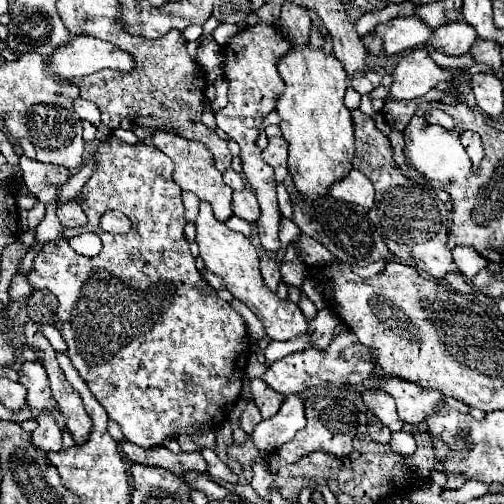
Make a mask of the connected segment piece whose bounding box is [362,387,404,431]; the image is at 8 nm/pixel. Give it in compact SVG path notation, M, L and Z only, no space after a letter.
M368 387L368 389L362 391L362 399L364 399L364 405L366 405L386 427L390 427L392 431L402 431L402 429L404 429L404 421L398 417L398 413L396 413L396 403L394 403L394 399L392 399L388 393Z

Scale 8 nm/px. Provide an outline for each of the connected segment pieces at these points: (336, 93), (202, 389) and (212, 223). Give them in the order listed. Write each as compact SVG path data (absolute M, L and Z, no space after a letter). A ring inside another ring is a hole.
M308 45L292 47L288 55L278 61L278 71L284 81L284 93L276 101L276 113L280 115L282 137L288 143L288 171L294 179L294 185L306 203L314 203L320 197L328 197L332 183L344 179L354 161L354 125L350 111L344 105L346 71L344 65L336 57L328 57L322 49L312 49Z
M114 135L104 137L98 143L98 149L94 153L96 159L96 171L90 175L90 179L86 181L86 185L80 189L80 193L76 195L76 203L84 209L88 223L84 227L68 227L62 231L62 239L50 241L46 243L46 247L42 247L42 251L34 257L34 267L28 275L28 283L34 291L38 289L50 289L56 299L58 299L58 309L56 309L56 329L60 331L66 349L68 349L68 357L72 361L72 365L78 369L80 377L86 381L86 385L90 387L90 391L94 393L94 397L98 399L98 403L102 403L102 407L106 409L108 417L112 421L116 421L124 433L124 437L132 443L136 443L138 447L150 449L160 445L168 435L180 435L180 433L198 433L198 425L208 425L214 427L222 421L228 419L230 409L234 409L236 401L240 399L240 391L242 391L242 375L246 373L246 359L248 359L248 349L250 349L250 341L248 341L248 333L246 333L246 323L244 319L222 299L218 299L216 289L212 289L202 275L198 273L196 265L194 265L194 257L190 255L188 249L188 241L184 239L184 205L180 199L182 189L174 183L172 179L172 171L174 165L170 163L170 159L158 151L154 145L148 145L144 141L136 143L136 145L128 145L124 141L120 141ZM110 209L120 209L126 217L130 217L132 221L132 229L126 235L110 235L104 233L100 229L100 217L110 211ZM80 233L96 233L102 239L102 251L96 257L84 257L80 253L76 253L70 245L68 245L68 235L80 235Z
M200 203L200 215L196 219L198 229L198 247L202 249L202 259L206 263L206 269L222 279L224 287L242 303L246 303L252 313L262 321L262 327L266 329L268 337L274 341L288 341L308 329L308 321L298 309L296 303L290 299L280 299L274 291L270 291L260 275L258 267L258 253L248 237L242 233L230 231L224 223L216 221L212 215L212 207L208 203Z

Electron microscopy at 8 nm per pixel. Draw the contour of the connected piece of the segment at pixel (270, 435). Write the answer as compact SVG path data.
M292 395L286 397L286 401L274 417L264 419L254 427L252 439L262 453L272 453L290 439L294 439L296 431L300 431L302 427L306 427L304 403L296 395Z

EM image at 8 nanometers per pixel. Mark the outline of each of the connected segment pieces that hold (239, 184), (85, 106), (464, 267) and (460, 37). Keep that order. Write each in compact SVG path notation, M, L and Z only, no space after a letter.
M228 169L226 173L222 173L222 177L224 177L224 183L226 185L230 185L234 191L242 191L246 185L244 185L244 181L242 181L242 175L240 173L236 173L234 169Z
M76 99L76 101L72 103L72 107L74 107L74 111L78 113L80 119L90 121L94 127L100 125L100 111L98 111L98 107L94 107L94 103L84 101L84 99Z
M454 247L452 249L454 253L454 261L460 269L460 273L466 277L466 279L472 279L474 275L478 275L478 271L482 271L486 267L486 261L482 255L478 255L472 247Z
M452 21L438 29L434 29L434 39L430 39L432 47L444 55L460 57L470 51L474 41L478 39L474 27L466 21Z

